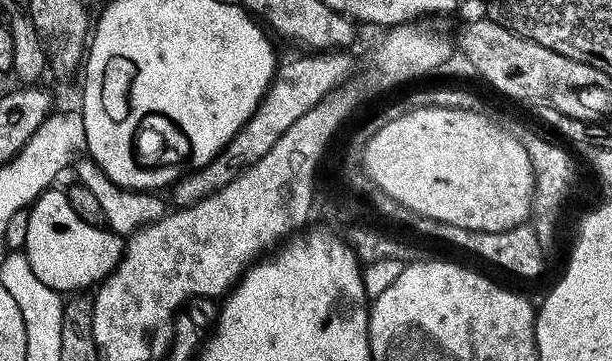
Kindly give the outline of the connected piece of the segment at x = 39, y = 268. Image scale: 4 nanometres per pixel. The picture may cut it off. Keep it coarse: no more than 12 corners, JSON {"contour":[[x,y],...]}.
{"contour":[[65,190],[29,208],[24,254],[59,293],[93,288],[124,239],[88,225]]}

